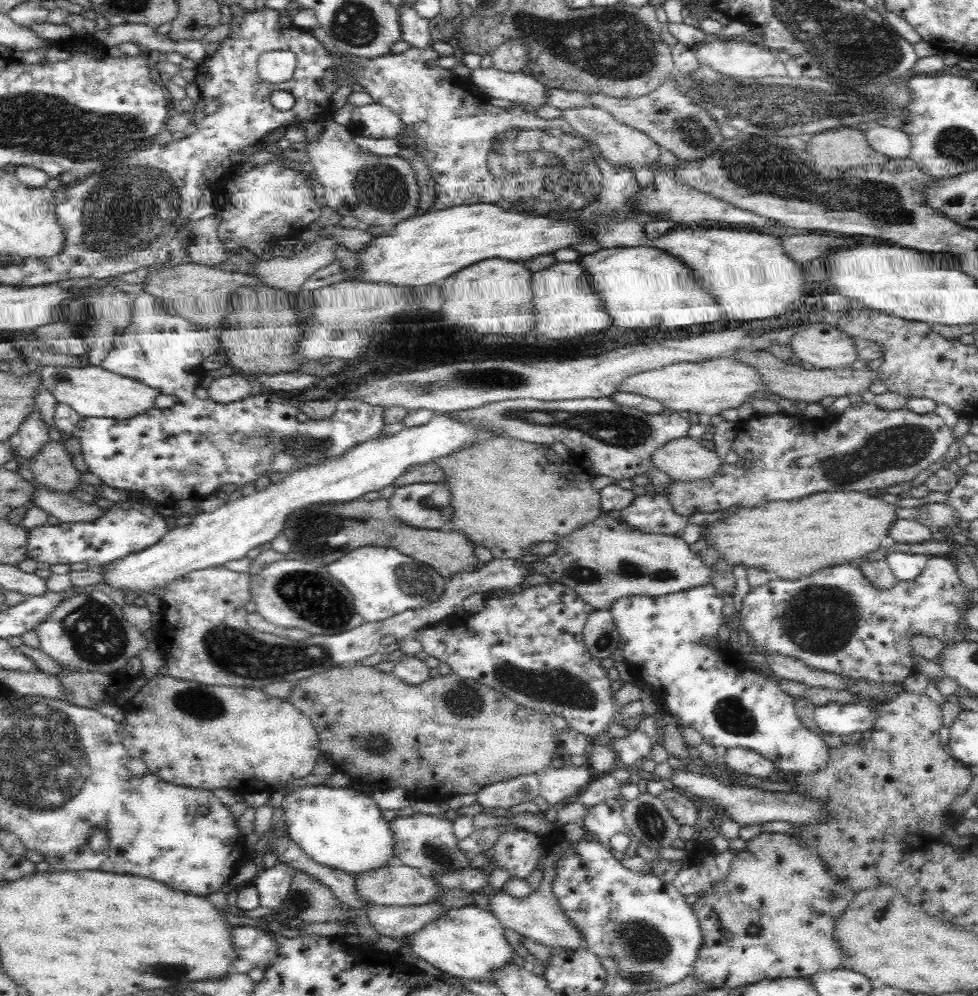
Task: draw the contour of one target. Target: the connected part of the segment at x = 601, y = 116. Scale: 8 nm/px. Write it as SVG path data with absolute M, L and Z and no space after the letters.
M582 105L561 110L561 117L565 118L574 130L578 131L595 147L597 153L602 153L602 158L611 162L613 166L628 166L632 171L638 171L644 166L650 166L652 161L659 160L659 145L648 138L648 135L622 124L612 118L605 110Z

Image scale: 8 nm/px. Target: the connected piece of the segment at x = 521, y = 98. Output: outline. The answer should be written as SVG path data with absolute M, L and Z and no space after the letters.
M479 67L471 70L465 80L468 80L469 84L486 98L492 96L492 98L504 98L510 102L526 102L530 108L545 104L547 87L522 72L510 74L500 72L494 67Z

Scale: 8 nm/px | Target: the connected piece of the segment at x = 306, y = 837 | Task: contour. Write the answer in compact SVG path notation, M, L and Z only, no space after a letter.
M302 786L284 794L281 809L281 822L290 838L314 861L350 874L360 874L390 865L386 862L394 856L394 835L390 831L390 823L380 817L378 803L368 794L357 793L353 786Z

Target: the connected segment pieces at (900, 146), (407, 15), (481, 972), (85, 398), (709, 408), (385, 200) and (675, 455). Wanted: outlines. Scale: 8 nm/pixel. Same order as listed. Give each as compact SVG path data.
M870 125L863 133L868 146L879 154L888 159L909 159L911 143L905 132L889 126Z
M410 3L397 6L400 38L416 48L428 48L432 43L429 33L429 19L421 17Z
M478 906L448 908L446 916L430 920L423 928L405 936L412 954L449 975L468 980L492 980L492 974L502 970L512 956L510 946L502 936L502 923L490 911Z
M90 365L84 368L40 367L40 384L51 392L55 404L64 404L83 418L107 418L123 421L153 410L152 401L160 394L154 387L139 380L114 374L102 366Z
M718 357L698 362L680 361L627 376L617 384L617 391L649 398L664 409L705 420L713 414L729 414L738 404L746 402L746 396L760 390L760 383L764 387L756 367L738 359Z
M332 123L318 135L316 140L304 142L304 152L308 162L316 175L316 180L324 190L324 203L332 212L345 219L351 219L353 224L364 224L385 228L395 226L408 218L419 215L421 204L421 186L417 183L417 177L410 164L400 156L377 156L368 154L360 146L356 145L353 135L346 125Z
M690 437L668 441L652 454L654 466L665 472L672 481L696 481L712 477L718 472L722 462L716 452L710 451L702 445L702 441Z

